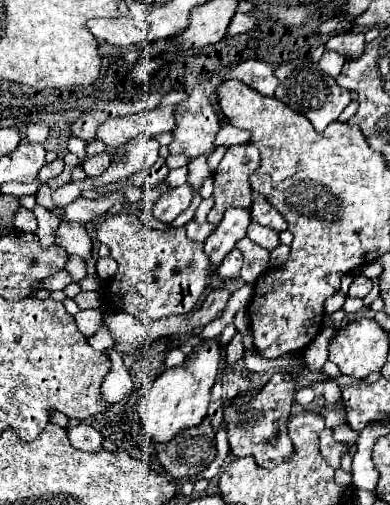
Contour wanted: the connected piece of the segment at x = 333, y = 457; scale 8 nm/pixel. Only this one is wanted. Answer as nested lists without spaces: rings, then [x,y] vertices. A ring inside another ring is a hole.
[[[323,429],[321,431],[321,455],[323,455],[323,459],[331,465],[331,467],[339,467],[341,465],[341,457],[343,457],[343,453],[347,451],[347,443],[339,443],[339,441],[335,441],[333,439],[333,431],[331,429]]]

